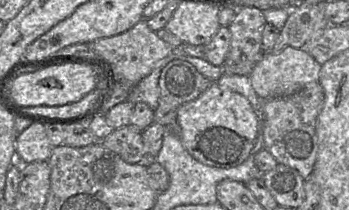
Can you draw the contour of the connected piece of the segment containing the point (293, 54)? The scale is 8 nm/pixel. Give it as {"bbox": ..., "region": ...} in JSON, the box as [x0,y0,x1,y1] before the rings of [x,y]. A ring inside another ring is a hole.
{"bbox":[249,47,321,99],"region":[[[287,47],[277,53],[264,53],[249,78],[256,94],[262,99],[292,95],[306,85],[319,81],[321,65],[303,48]]]}

